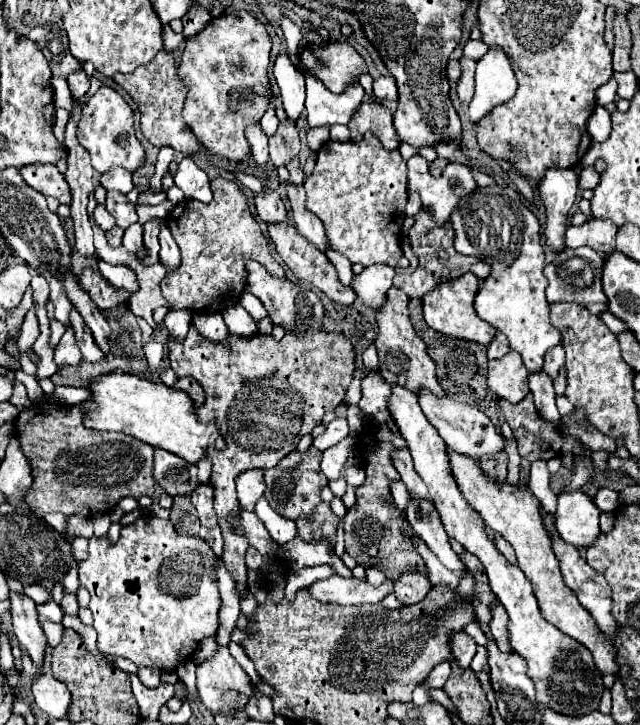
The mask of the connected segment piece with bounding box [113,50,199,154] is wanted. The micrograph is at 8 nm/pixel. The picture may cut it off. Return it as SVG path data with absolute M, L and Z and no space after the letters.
M161 50L155 56L155 60L151 60L149 64L139 66L131 74L115 74L113 80L133 96L135 104L141 110L141 132L153 146L157 146L157 148L171 146L185 154L197 152L199 144L181 116L187 88L181 82L181 78L177 76L177 66L175 66L173 54L167 54L165 50Z

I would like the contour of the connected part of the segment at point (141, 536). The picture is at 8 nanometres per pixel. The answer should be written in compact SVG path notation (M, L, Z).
M141 516L133 524L123 526L121 528L121 538L119 538L117 544L111 544L107 538L95 538L93 536L89 540L89 558L79 564L79 582L91 594L89 610L93 612L93 618L95 618L93 628L97 630L97 644L99 644L99 648L103 652L107 652L107 654L129 658L137 666L159 668L159 670L175 670L181 662L189 660L195 654L195 650L201 644L201 640L217 634L217 628L219 628L219 610L221 610L221 604L223 604L221 596L219 596L219 590L217 590L217 576L215 576L217 564L219 564L219 558L215 556L215 552L211 550L211 546L203 538L199 538L199 536L181 536L181 534L175 532L171 520L161 520L157 516Z

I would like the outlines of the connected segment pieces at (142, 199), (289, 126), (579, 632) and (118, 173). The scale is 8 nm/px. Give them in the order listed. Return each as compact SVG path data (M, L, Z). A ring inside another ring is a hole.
M150 190L145 191L145 194L139 195L137 204L158 205L167 199L166 193L153 193Z
M293 122L279 124L273 138L269 138L269 156L275 166L287 166L293 158L299 156L301 142L297 134L297 126Z
M449 450L449 460L451 460L453 476L459 484L459 490L463 492L469 506L481 514L483 522L493 532L501 534L515 548L517 564L523 570L523 574L527 576L527 580L533 584L543 616L547 616L547 620L551 620L551 624L555 624L557 628L567 632L567 636L571 636L579 644L583 644L593 654L593 660L595 660L595 666L599 672L609 672L609 674L617 676L617 672L619 672L617 662L615 662L617 650L607 640L607 636L601 632L601 628L597 628L597 622L593 620L593 616L589 616L587 608L583 608L579 604L575 592L563 582L559 562L555 560L555 554L551 550L551 540L543 528L543 520L539 514L539 500L531 492L527 492L523 486L509 486L509 484L497 486L497 484L485 480L479 466L467 456L459 456L457 452Z
M113 168L111 172L105 172L105 174L101 176L101 186L103 186L107 192L117 190L117 192L121 192L121 194L129 194L129 192L135 188L133 182L131 182L131 174L129 174L127 170L123 170L123 168Z

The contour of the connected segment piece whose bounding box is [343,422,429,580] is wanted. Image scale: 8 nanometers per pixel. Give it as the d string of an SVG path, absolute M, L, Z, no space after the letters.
M369 422L365 430L357 436L357 450L361 454L367 480L363 486L355 490L357 504L349 508L347 514L343 516L347 554L353 556L357 564L361 564L363 568L369 568L369 566L379 568L389 580L397 580L401 574L409 574L409 572L419 572L429 576L425 560L421 558L421 554L415 550L415 544L413 544L413 536L415 536L413 526L409 524L405 514L395 512L397 508L391 502L389 486L393 480L399 480L399 472L395 470L395 464L391 458L391 454L395 452L395 444L379 442L375 434L377 434L377 426Z

